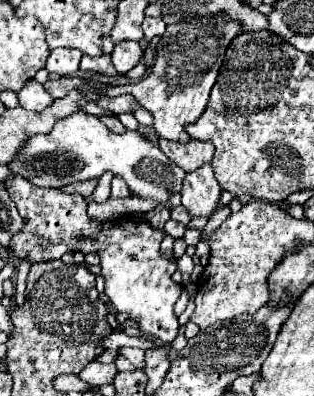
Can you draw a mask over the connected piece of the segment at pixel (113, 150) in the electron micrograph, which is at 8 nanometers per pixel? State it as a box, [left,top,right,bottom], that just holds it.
[23,113,185,203]

